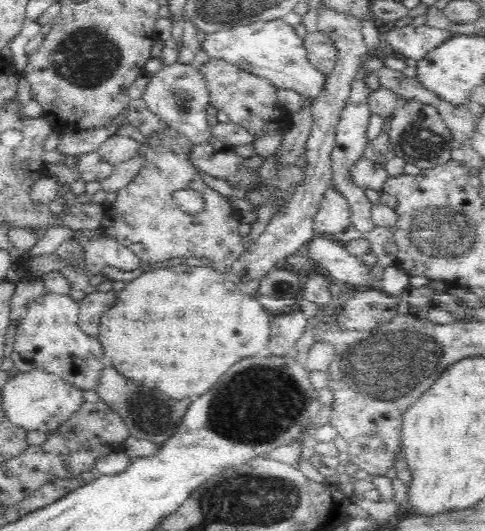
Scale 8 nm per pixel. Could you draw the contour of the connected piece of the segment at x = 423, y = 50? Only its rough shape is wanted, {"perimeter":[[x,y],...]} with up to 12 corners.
{"perimeter":[[420,25],[389,27],[386,49],[423,60],[447,42],[452,32]]}

